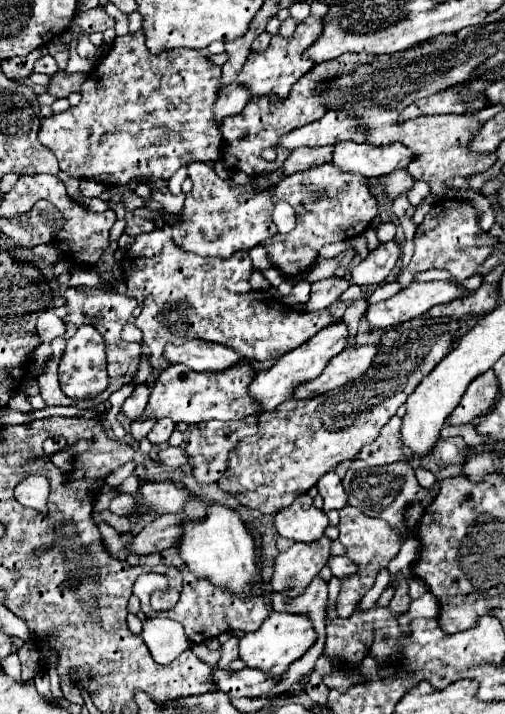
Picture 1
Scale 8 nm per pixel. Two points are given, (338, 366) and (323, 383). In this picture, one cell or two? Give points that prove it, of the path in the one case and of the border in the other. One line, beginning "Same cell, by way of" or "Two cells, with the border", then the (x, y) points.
Same cell, by way of (329, 385)

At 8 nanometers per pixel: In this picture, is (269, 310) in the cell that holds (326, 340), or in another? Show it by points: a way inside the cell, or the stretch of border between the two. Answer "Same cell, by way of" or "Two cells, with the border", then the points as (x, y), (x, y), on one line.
Two cells, with the border (298, 348), (298, 346), (305, 344), (324, 328), (337, 324)

